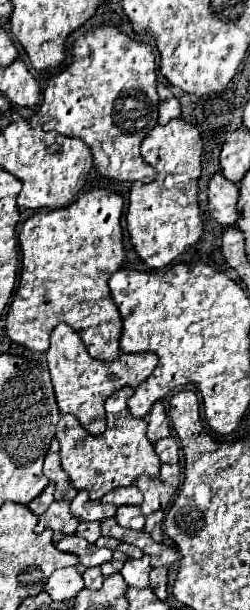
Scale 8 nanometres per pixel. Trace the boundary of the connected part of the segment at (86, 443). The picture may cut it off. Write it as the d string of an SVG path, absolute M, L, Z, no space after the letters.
M122 388L106 400L106 420L108 428L100 436L90 436L82 432L78 418L72 414L62 414L56 426L56 438L60 440L60 460L62 468L70 476L70 484L76 490L86 490L90 500L100 500L106 492L118 486L132 486L138 476L146 474L150 478L158 476L160 460L154 452L152 442L146 438L146 420L136 420L126 408L126 400L134 394L132 388Z

